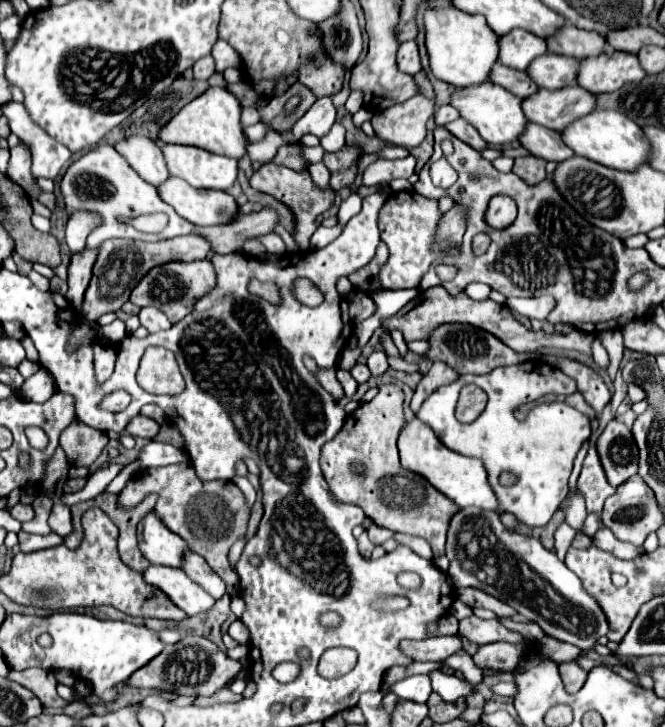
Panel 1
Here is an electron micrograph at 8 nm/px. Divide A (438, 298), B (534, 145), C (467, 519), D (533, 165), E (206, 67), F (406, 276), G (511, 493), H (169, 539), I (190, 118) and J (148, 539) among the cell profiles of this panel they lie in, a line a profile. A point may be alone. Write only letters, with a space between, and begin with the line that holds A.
A
B
C
D
E
F
G
H J
I

